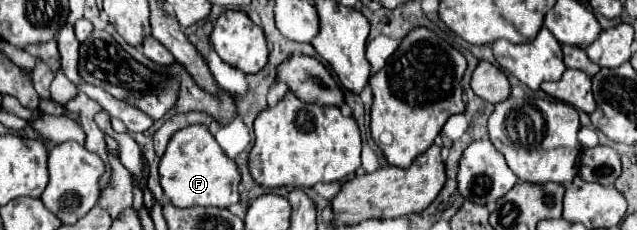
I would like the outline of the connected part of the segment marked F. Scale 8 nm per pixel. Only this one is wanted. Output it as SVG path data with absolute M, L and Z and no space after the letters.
M190 125L178 131L170 143L166 153L160 159L160 185L164 189L166 199L180 209L186 207L228 207L240 201L238 195L240 173L236 163L224 155L216 139L204 125Z

